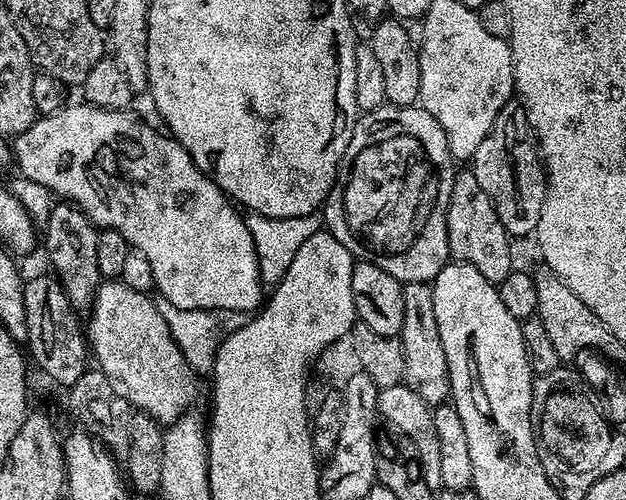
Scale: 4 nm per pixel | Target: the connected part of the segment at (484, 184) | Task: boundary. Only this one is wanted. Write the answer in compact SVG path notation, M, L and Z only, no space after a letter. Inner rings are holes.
M514 100L506 102L504 108L496 116L494 126L488 132L488 136L484 136L480 148L476 148L472 159L472 169L476 181L479 182L480 188L484 188L484 192L488 192L488 200L492 200L492 204L496 208L496 216L500 216L500 224L504 224L507 234L514 240L524 237L525 234L533 235L537 231L540 208L542 207L541 197L524 198L524 190L520 182L500 182L500 178L504 178L504 174L498 172L498 162L494 162L498 158L498 152L510 156L510 158L506 158L506 162L517 163L519 161L520 148L516 141L518 138L518 118L520 122L519 103ZM502 148L508 148L508 150L502 150ZM490 158L492 158L492 166L490 166ZM508 188L516 189L514 192L506 192Z

